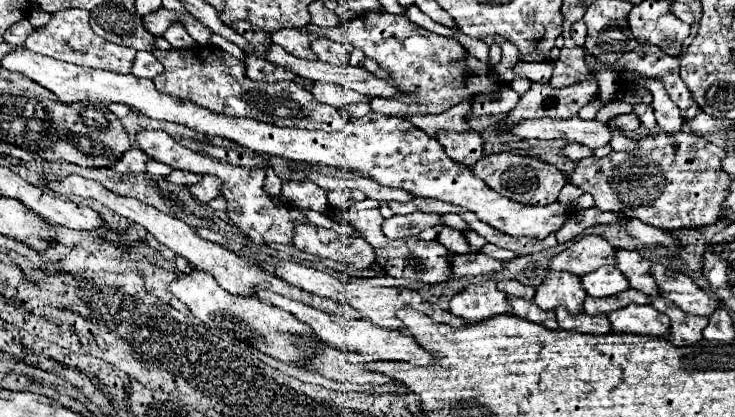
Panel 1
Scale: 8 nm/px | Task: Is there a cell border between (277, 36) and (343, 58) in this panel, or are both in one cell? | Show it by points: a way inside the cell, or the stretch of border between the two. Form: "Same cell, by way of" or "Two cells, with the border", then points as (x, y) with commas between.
Two cells, with the border (317, 39), (314, 39), (311, 42), (311, 48), (312, 51), (316, 53), (316, 55), (318, 55), (319, 60)

